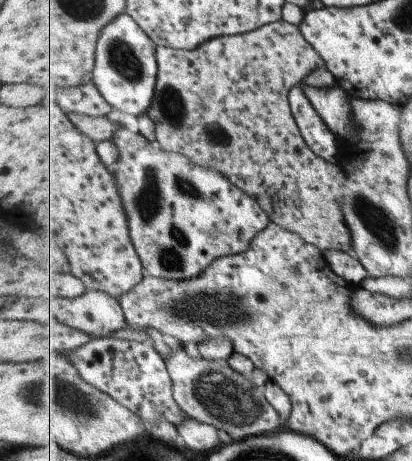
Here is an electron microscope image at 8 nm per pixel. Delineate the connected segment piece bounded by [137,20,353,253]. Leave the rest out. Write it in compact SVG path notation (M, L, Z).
M275 21L269 25L263 25L254 31L235 35L227 35L226 37L217 37L208 40L198 49L192 51L184 51L171 47L157 45L157 58L159 65L158 86L155 93L155 100L152 102L147 114L141 115L138 120L139 132L147 139L153 142L157 139L165 148L170 148L173 153L187 155L199 166L207 167L219 171L225 178L228 178L235 186L246 191L253 198L258 199L259 204L266 210L269 218L273 223L282 226L290 233L295 233L306 239L307 242L318 246L323 252L328 250L344 250L353 253L352 236L349 234L349 228L345 224L341 206L339 206L339 198L341 198L341 184L343 184L346 172L341 165L330 165L306 143L303 138L302 131L298 122L295 120L294 114L290 107L290 92L294 86L303 82L315 69L326 67L327 64L319 56L314 46L307 42L305 36L300 30L300 25L289 24L285 21Z

